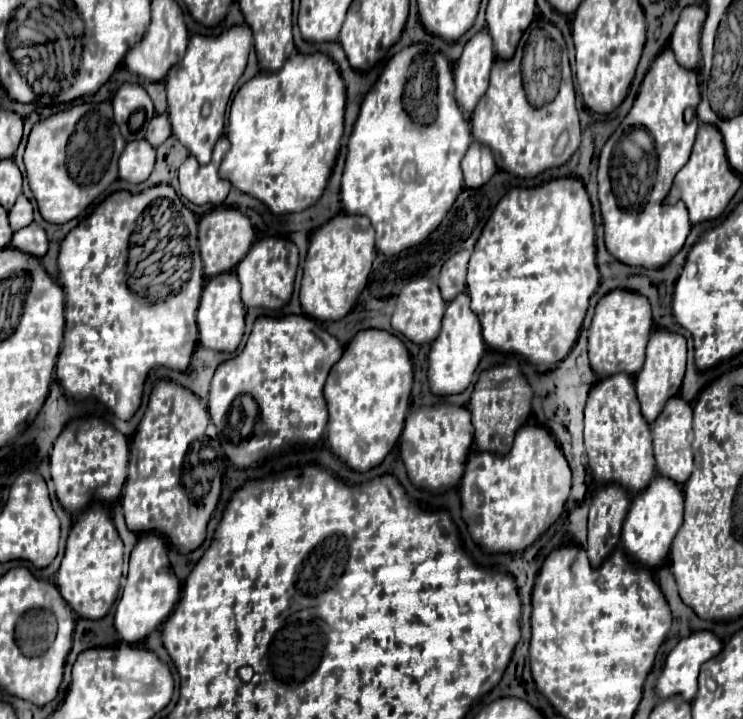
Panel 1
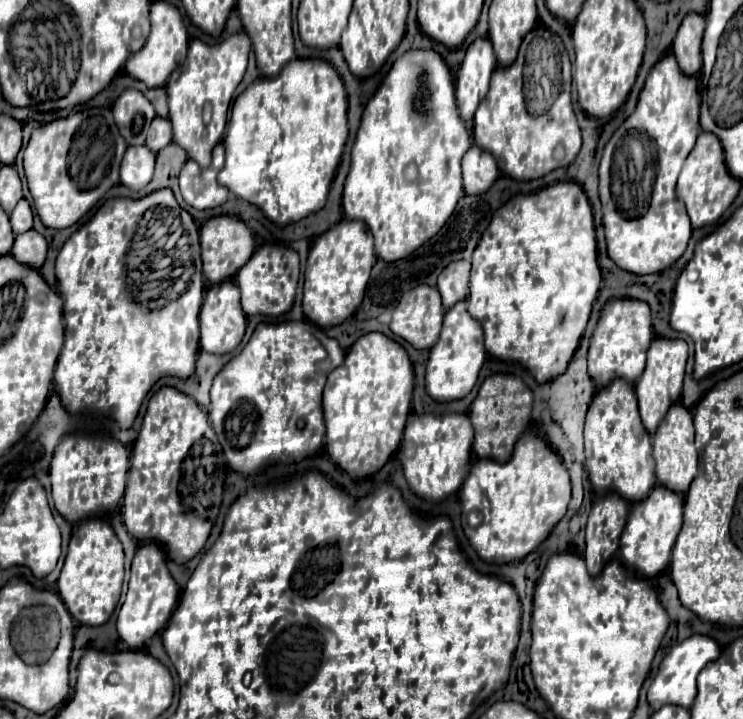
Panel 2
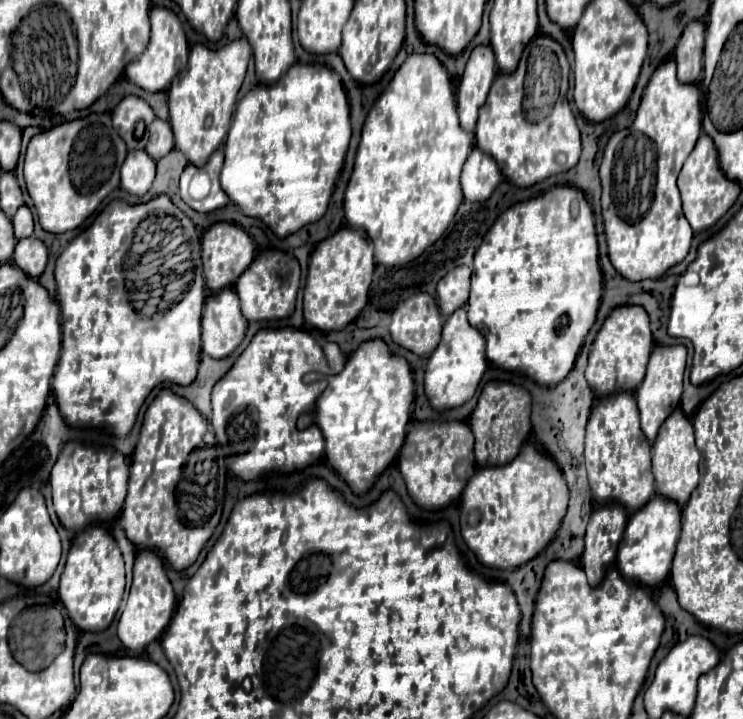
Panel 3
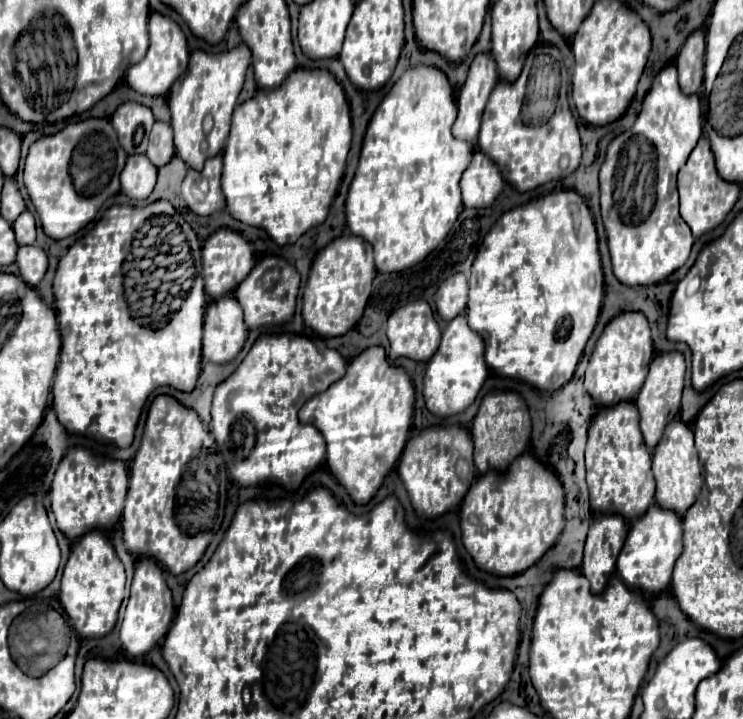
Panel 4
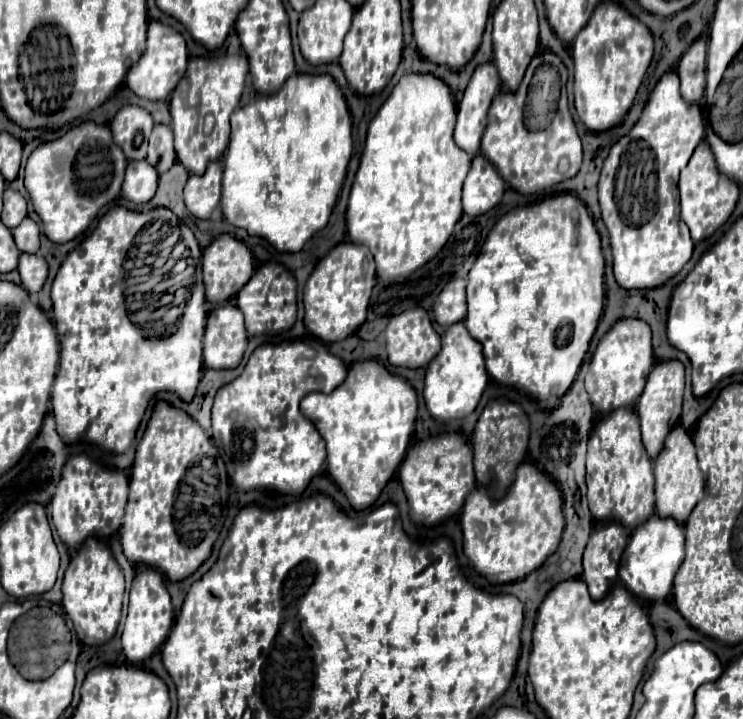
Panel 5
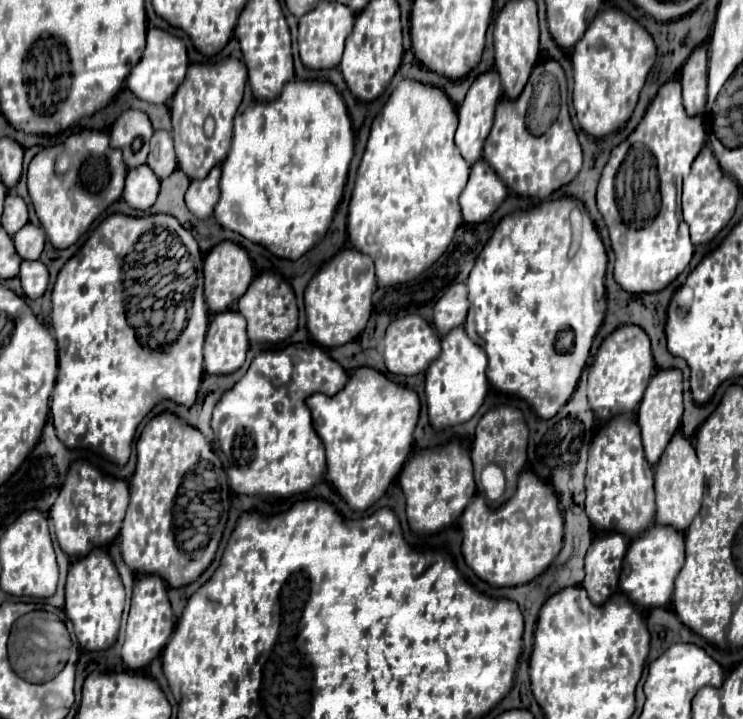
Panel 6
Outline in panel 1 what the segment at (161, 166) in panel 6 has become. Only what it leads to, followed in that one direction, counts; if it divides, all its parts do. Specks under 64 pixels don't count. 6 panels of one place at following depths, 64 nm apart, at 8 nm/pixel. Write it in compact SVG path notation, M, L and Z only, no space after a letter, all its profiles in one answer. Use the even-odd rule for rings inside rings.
M156 114L156 116L150 120L146 140L148 140L152 146L160 146L162 142L166 142L168 136L172 136L168 114Z

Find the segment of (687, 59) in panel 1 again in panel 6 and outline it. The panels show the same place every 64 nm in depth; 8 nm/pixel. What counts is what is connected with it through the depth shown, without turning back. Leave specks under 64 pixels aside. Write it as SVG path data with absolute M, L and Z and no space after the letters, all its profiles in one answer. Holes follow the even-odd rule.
M700 44L700 48L696 48L692 56L688 56L684 68L680 70L684 108L690 116L704 114L706 82L708 82L708 50L704 48L704 44Z

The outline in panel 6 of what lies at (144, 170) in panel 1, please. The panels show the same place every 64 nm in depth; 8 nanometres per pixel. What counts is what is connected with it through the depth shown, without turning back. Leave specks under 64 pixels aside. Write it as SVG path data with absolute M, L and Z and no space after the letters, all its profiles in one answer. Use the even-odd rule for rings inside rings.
M142 164L140 168L130 168L126 176L126 186L122 198L136 210L148 210L158 196L160 180L156 180L156 174L148 164Z

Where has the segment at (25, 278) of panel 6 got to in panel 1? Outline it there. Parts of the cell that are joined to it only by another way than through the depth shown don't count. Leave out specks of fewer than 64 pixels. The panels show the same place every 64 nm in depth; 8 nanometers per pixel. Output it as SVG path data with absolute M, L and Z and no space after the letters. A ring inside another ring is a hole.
M32 222L32 224L24 226L24 228L20 228L18 232L14 232L12 246L40 258L40 256L44 256L46 250L48 250L48 238L46 238L44 228L38 226L36 222Z

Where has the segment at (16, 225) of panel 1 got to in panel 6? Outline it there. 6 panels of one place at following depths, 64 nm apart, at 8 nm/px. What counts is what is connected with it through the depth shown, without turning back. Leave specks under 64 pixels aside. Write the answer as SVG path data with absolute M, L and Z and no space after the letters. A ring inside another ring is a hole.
M28 222L24 228L20 228L20 232L16 232L16 236L14 236L16 250L26 260L38 260L42 248L44 248L44 242L46 242L44 230L40 226L34 226L32 222Z

